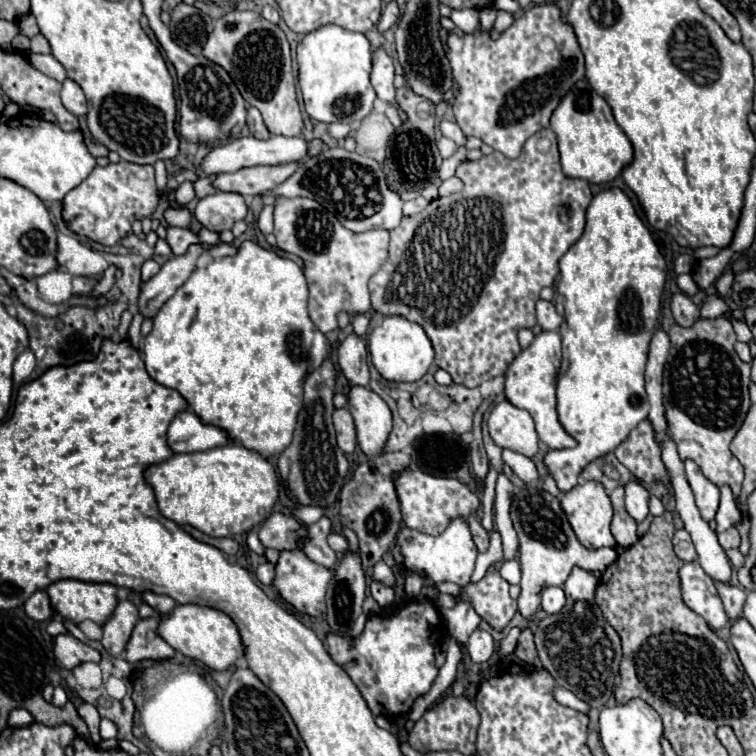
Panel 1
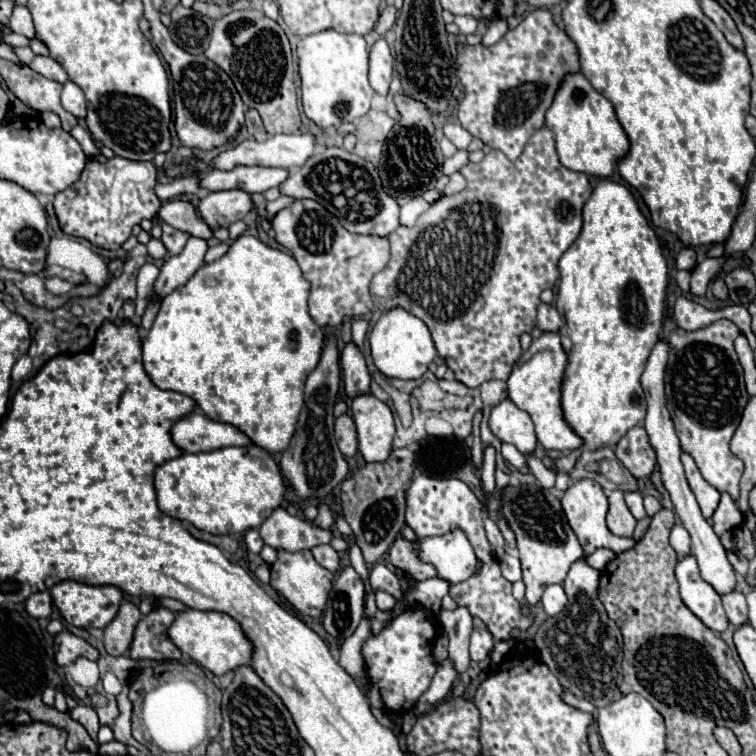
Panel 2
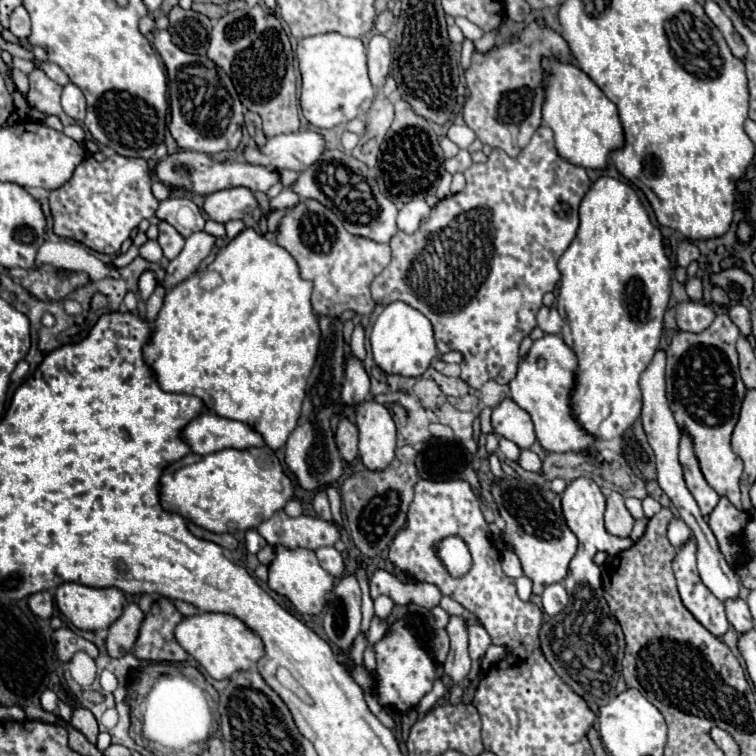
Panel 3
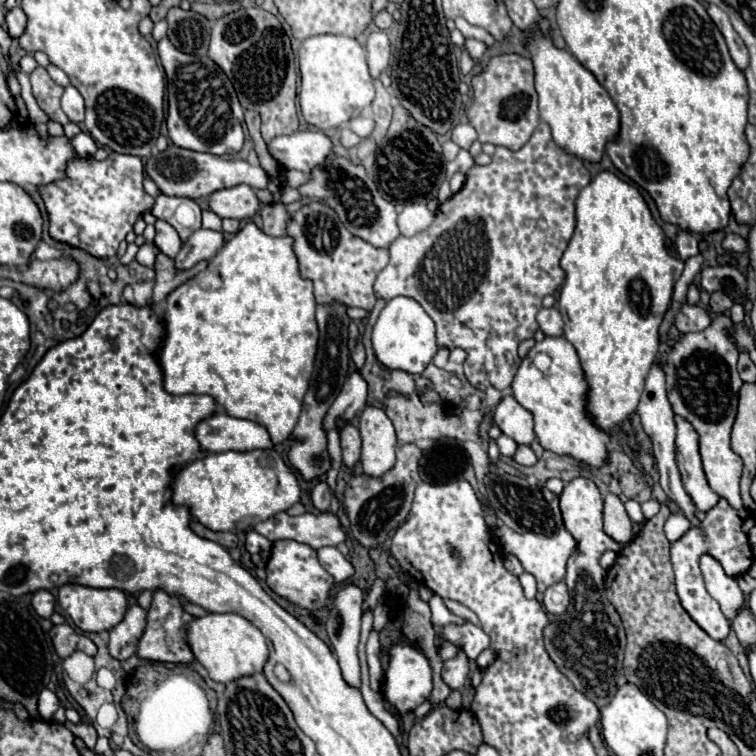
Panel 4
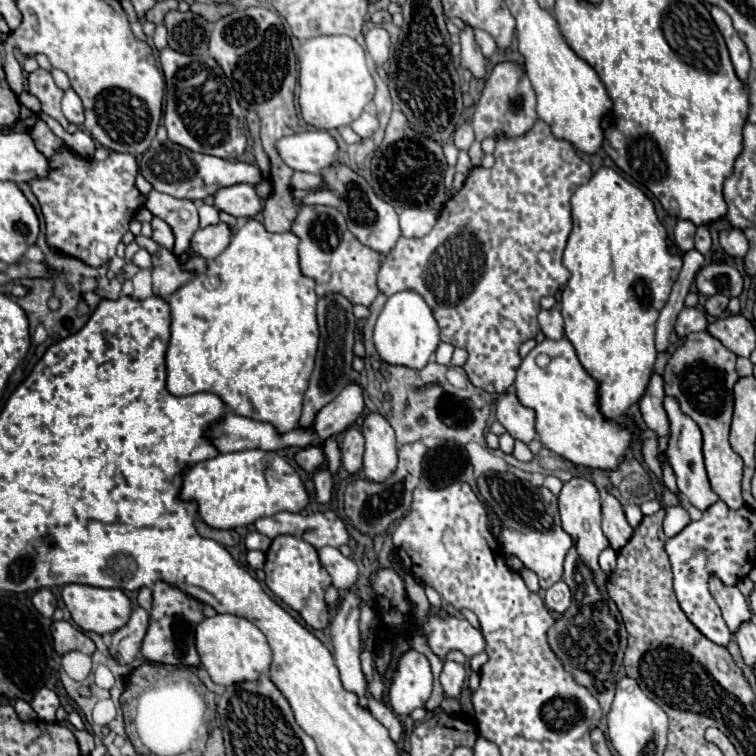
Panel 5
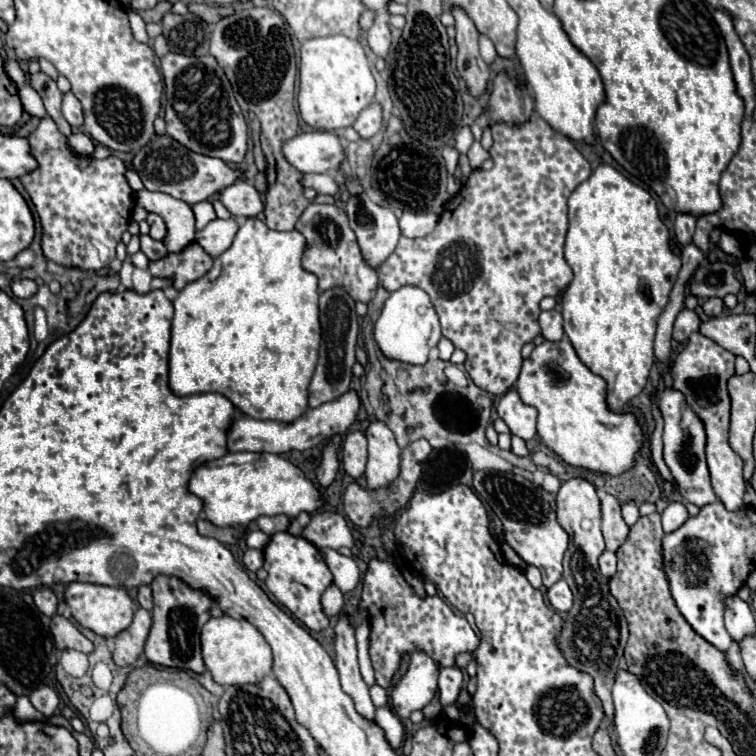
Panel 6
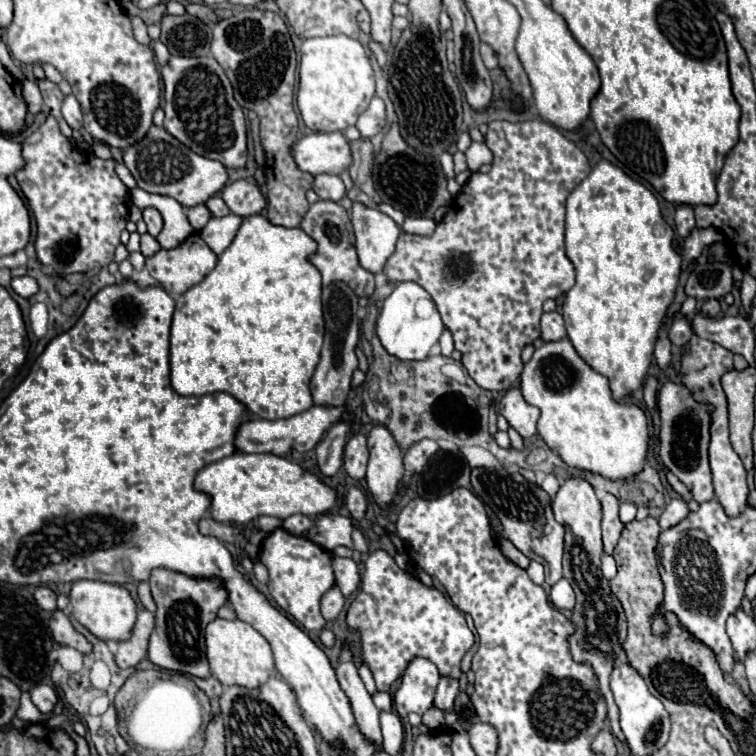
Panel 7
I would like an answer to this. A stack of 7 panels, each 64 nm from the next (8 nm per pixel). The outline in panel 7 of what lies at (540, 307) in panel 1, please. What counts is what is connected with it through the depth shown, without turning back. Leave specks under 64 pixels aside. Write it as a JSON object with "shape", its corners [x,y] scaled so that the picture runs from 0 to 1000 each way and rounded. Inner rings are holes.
{"shape":[[[720,413],[717,423],[714,423],[714,434],[717,434],[717,450],[722,450],[722,452],[749,447],[746,423],[738,413]]]}

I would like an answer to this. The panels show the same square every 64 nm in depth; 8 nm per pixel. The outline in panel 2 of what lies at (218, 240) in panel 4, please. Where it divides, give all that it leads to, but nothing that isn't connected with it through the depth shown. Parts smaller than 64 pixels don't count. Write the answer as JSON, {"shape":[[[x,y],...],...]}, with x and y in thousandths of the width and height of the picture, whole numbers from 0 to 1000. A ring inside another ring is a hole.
{"shape":[[[254,312],[246,328],[235,339],[222,341],[212,354],[212,365],[204,373],[204,386],[198,392],[198,399],[214,397],[233,381],[243,378],[254,368],[254,362],[265,354],[272,331],[275,331],[275,320]]]}

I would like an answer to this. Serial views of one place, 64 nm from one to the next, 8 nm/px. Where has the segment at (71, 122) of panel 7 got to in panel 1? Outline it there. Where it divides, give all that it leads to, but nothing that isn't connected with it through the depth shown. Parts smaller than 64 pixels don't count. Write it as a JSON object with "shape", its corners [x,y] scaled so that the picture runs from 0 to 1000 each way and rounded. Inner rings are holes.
{"shape":[[[87,103],[82,111],[82,138],[101,153],[114,151],[114,127],[108,116],[93,103]]]}

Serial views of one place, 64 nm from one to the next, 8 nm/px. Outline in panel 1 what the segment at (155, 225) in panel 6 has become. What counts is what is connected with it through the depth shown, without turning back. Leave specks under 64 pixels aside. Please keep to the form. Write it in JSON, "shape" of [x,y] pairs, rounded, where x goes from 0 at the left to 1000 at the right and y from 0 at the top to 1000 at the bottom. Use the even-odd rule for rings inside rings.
{"shape":[[[222,302],[220,320],[225,323],[225,328],[228,328],[228,333],[230,333],[233,339],[246,336],[254,323],[267,323],[265,315],[262,315],[257,307],[246,304],[246,302]]]}

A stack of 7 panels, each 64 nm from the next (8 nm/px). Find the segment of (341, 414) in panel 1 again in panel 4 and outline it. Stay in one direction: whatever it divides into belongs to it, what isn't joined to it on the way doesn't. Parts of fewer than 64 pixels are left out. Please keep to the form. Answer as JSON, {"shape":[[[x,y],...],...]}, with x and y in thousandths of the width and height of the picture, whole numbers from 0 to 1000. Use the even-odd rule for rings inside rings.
{"shape":[[[455,561],[450,566],[450,587],[452,587],[452,611],[466,619],[476,608],[476,571],[468,561]]]}

